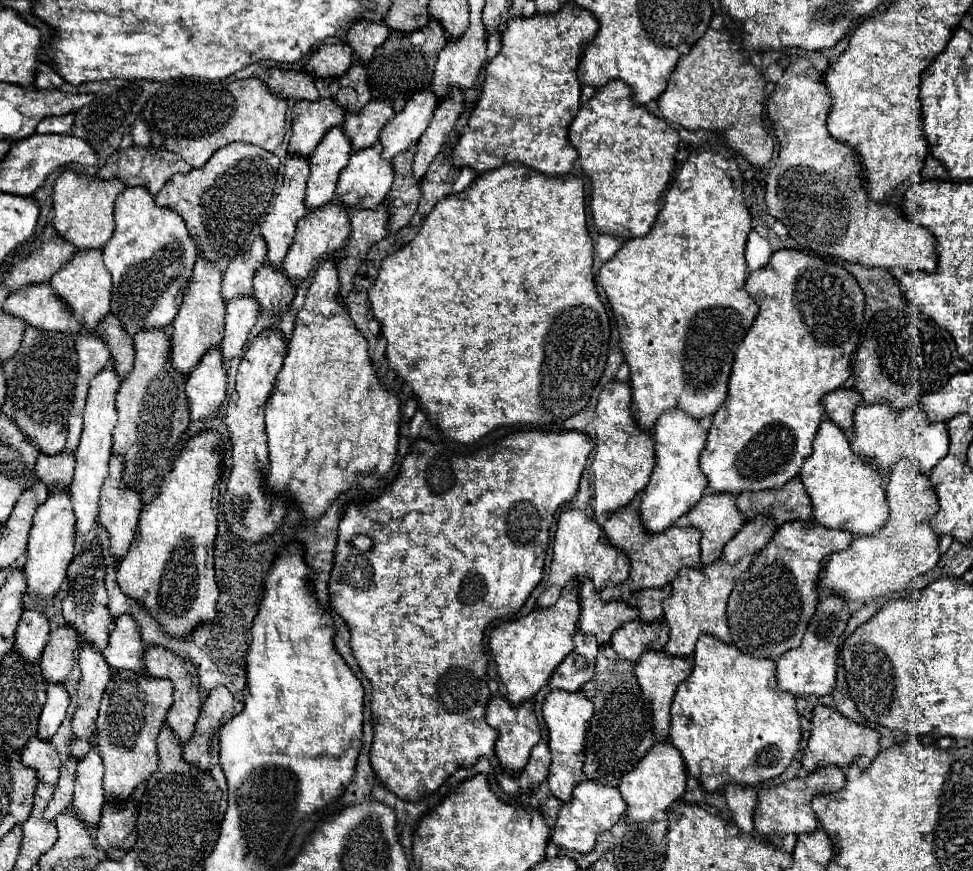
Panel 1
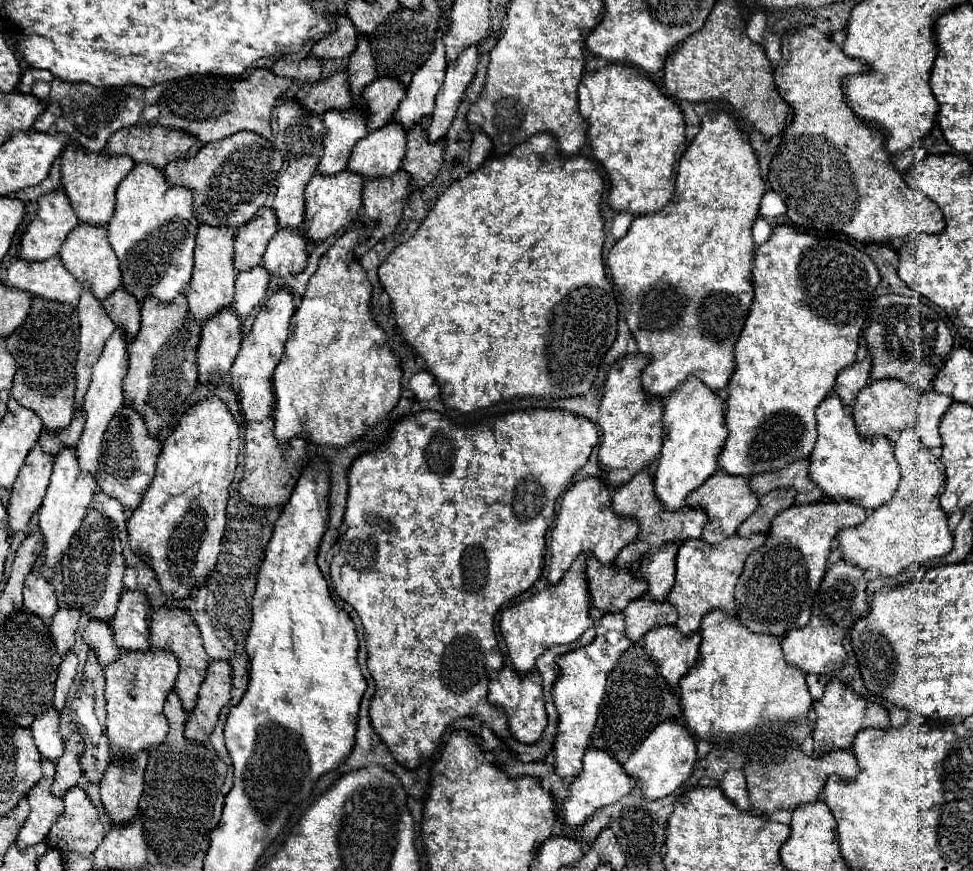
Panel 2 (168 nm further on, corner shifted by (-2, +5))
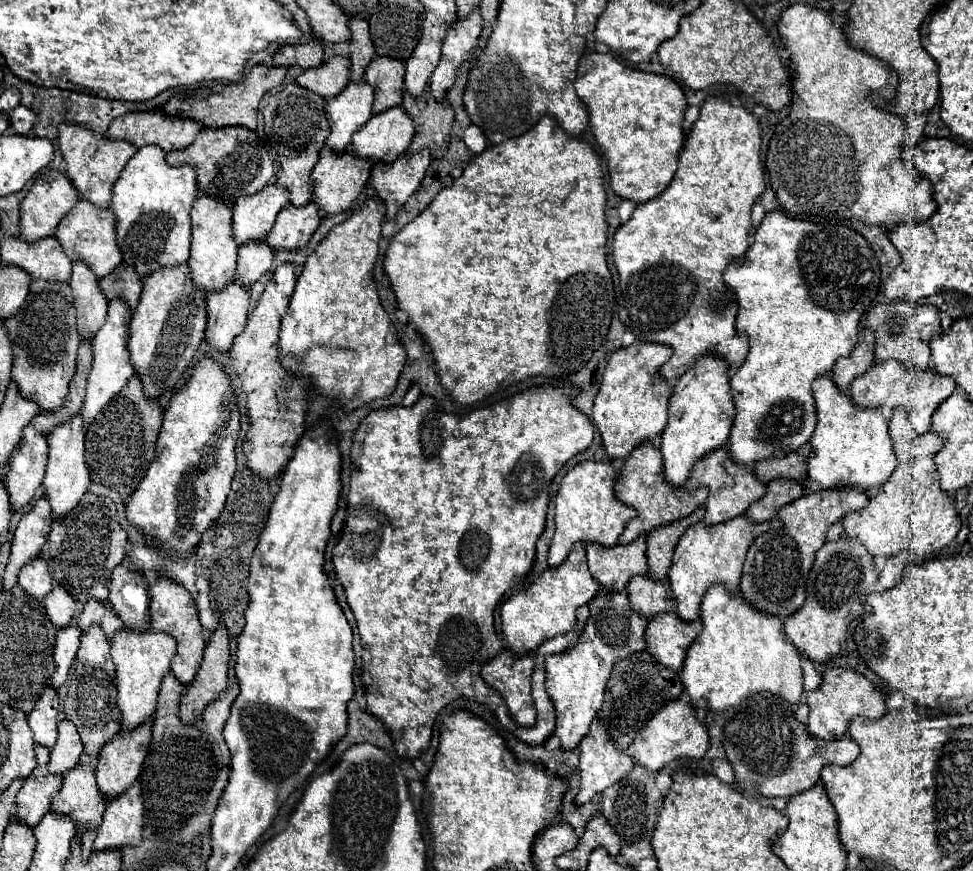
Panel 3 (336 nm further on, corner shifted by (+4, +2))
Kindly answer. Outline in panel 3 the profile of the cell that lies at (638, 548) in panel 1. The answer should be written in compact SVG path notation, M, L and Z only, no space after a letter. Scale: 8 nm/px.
M644 442L638 448L634 448L634 452L630 452L630 456L624 460L624 466L618 472L614 492L622 504L626 504L638 512L638 516L628 522L626 530L620 536L622 546L630 544L634 538L646 534L648 530L654 530L658 526L666 526L666 524L672 524L680 518L690 516L708 498L706 488L698 488L696 492L686 492L686 490L672 490L670 492L668 490L666 482L662 482L662 454L654 446L654 442Z

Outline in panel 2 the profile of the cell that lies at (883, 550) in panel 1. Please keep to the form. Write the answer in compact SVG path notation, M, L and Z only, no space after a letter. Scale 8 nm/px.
M906 427L906 431L900 433L898 441L894 443L894 455L896 461L900 463L900 485L896 495L884 503L884 507L878 507L876 511L870 511L870 515L866 517L864 523L850 527L850 529L842 529L838 533L838 541L840 541L840 551L842 557L854 565L860 565L862 569L880 569L880 575L892 577L902 573L906 567L910 567L912 563L922 563L926 559L934 559L934 557L942 557L946 553L952 551L952 531L948 529L948 515L942 511L940 507L940 493L944 489L944 465L942 461L920 443L920 439L916 437L916 431L912 431L912 427Z

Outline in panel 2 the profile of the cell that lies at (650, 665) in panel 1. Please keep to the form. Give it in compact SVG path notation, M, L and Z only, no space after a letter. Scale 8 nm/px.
M654 627L644 635L644 649L652 661L656 661L658 671L664 679L678 687L684 673L696 663L700 647L700 633L680 635L676 627Z

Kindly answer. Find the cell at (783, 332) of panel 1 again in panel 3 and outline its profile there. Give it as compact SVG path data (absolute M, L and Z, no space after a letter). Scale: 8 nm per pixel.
M768 212L760 224L760 228L754 234L754 242L748 248L748 252L730 262L724 270L724 282L728 286L734 288L736 298L738 298L738 316L736 316L736 330L738 334L748 338L750 344L750 352L744 360L744 364L732 374L730 378L730 388L732 388L732 400L736 406L736 418L734 418L734 426L732 426L732 434L730 434L730 446L728 452L732 456L732 460L736 464L742 466L752 466L758 460L766 460L766 458L782 458L794 450L798 450L800 446L804 446L806 442L810 442L812 432L816 428L816 410L814 410L814 400L812 400L812 382L824 374L828 374L834 366L834 362L842 356L850 356L854 346L856 346L856 338L858 338L858 324L860 324L860 316L870 308L872 300L878 294L880 288L880 268L876 262L876 256L872 252L872 248L868 246L868 242L856 234L854 230L846 228L846 226L830 226L830 224L814 224L814 222L806 222L806 220L796 220L790 218L782 212Z

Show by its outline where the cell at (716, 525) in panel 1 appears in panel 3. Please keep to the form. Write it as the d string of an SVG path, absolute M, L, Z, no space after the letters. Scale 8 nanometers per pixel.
M726 448L710 454L710 458L702 458L702 462L698 462L698 466L694 466L694 474L690 474L690 482L686 482L684 488L696 490L696 488L702 488L702 486L710 490L710 496L704 504L704 520L702 520L708 526L728 522L732 518L742 516L750 508L750 504L760 500L766 492L766 484L762 484L754 478L752 468L734 464Z

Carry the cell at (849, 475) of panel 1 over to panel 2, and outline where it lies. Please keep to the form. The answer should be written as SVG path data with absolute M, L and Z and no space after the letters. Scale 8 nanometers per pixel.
M830 393L816 409L818 441L810 453L810 479L836 501L852 501L866 509L876 509L892 499L900 483L894 447L888 437L864 439L854 425L852 415L840 403L836 393Z

